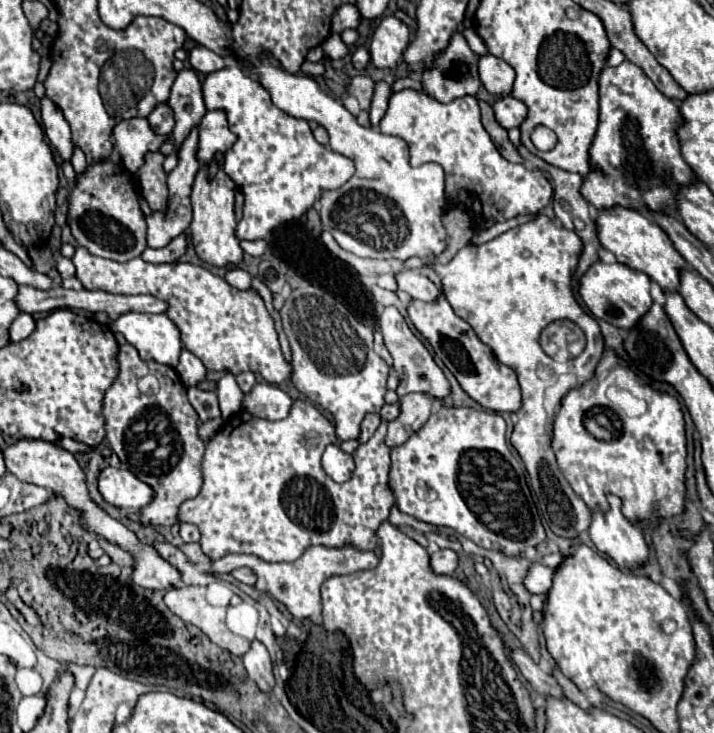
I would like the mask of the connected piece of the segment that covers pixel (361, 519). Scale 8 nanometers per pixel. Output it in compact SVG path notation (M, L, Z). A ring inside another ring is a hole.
M293 400L289 416L277 422L243 412L235 414L207 444L203 458L203 488L199 496L179 506L177 520L199 528L201 550L211 560L223 558L229 552L245 552L267 562L289 562L297 560L313 544L323 544L327 548L349 544L361 552L373 550L377 546L375 530L387 520L395 504L393 490L389 490L387 462L381 476L351 476L347 482L337 484L321 468L321 454L329 442L335 442L335 428L311 402Z

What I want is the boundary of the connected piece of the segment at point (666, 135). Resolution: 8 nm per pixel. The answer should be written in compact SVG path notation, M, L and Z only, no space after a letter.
M623 60L619 66L609 68L605 66L599 74L599 128L595 134L595 140L591 144L591 174L585 178L581 194L593 204L595 208L611 208L615 204L621 206L631 206L637 210L649 210L655 212L675 212L675 202L673 202L673 192L677 184L669 182L693 182L695 174L687 166L687 162L681 156L681 146L675 130L681 124L679 108L677 104L661 94L655 84L647 78L647 74L635 66L629 60Z

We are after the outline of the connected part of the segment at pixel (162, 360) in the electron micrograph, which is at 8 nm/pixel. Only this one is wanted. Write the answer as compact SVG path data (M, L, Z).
M129 312L115 318L111 324L113 332L125 336L133 344L143 360L155 360L159 364L177 366L183 350L181 334L167 314L141 314Z

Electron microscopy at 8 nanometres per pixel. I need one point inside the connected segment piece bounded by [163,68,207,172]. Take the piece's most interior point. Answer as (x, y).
(186, 101)

